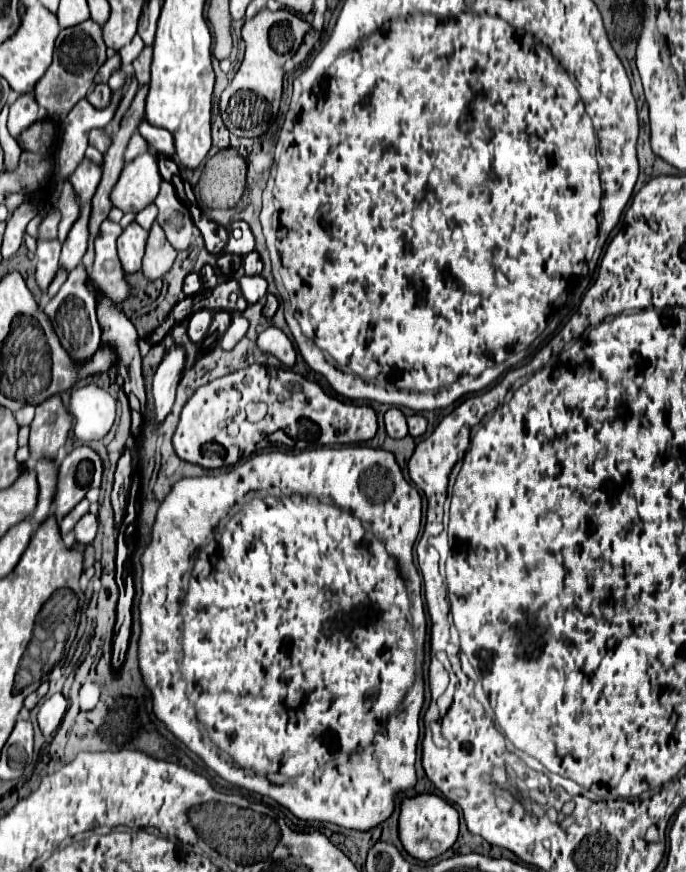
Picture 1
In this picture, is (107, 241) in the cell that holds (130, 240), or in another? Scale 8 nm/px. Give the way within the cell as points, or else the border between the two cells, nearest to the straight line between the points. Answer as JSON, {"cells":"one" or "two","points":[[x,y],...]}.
{"cells":"two","points":[[123,229],[117,241],[117,249],[122,270],[126,274]]}

